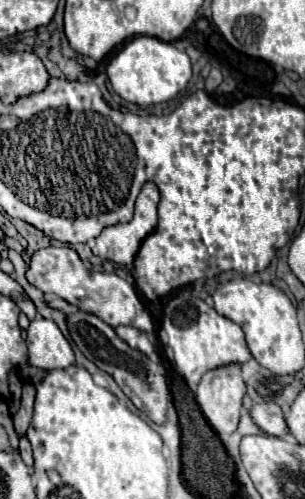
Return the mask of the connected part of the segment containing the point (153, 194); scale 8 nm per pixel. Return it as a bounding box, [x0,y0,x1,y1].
[92,183,160,265]

